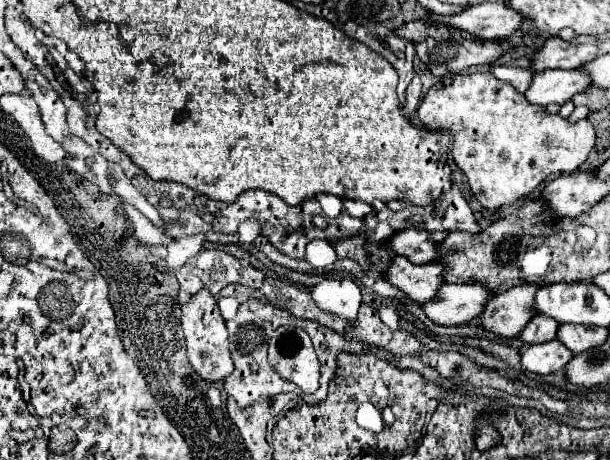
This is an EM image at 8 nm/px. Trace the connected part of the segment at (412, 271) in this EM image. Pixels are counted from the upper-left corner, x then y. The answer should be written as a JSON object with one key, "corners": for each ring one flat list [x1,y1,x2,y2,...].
{"corners":[[400,255,392,259,384,271,384,279,416,303,428,301,428,297,432,297,432,293,436,293,436,289,444,283,440,281,438,265,412,265,406,257]]}

